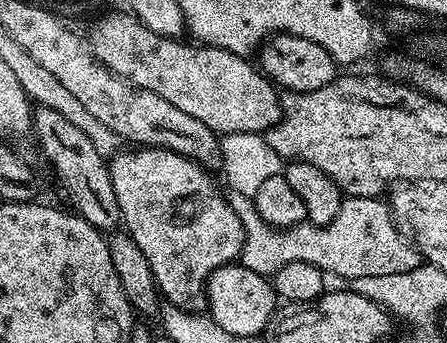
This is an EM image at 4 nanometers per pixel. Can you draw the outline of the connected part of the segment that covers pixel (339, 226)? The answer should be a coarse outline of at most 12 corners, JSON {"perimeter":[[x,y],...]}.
{"perimeter":[[344,197],[327,225],[273,228],[226,198],[246,234],[239,263],[273,276],[299,261],[347,280],[423,262],[380,197]]}

